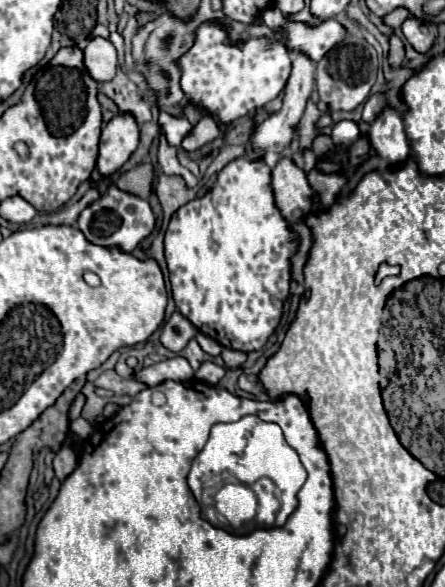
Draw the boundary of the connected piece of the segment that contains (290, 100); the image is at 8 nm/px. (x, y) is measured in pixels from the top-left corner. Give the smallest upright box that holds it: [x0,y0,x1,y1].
[252,52,314,158]

